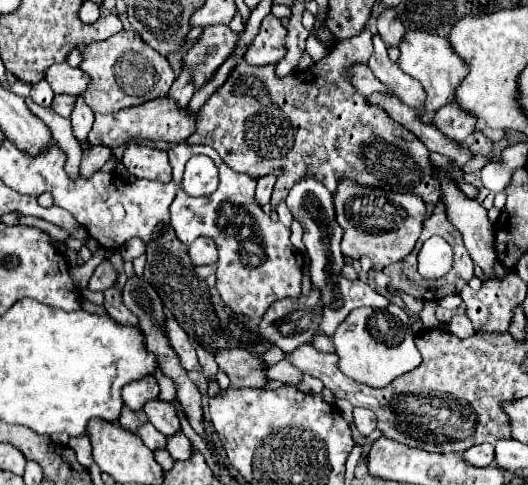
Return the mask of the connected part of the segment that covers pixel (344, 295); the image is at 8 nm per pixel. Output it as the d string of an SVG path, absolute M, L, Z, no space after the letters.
M302 179L298 181L288 197L286 197L286 205L292 211L294 219L302 225L304 229L304 245L306 251L310 255L310 279L312 285L318 287L318 291L322 291L322 327L320 333L326 335L328 339L332 339L336 327L348 317L348 313L356 307L384 307L388 305L388 297L384 297L382 293L378 293L376 289L372 289L368 283L364 281L348 281L340 271L346 265L344 263L344 255L340 251L340 241L342 241L342 227L338 227L338 221L334 219L334 195L330 191L326 191L326 187L316 181L316 179Z

